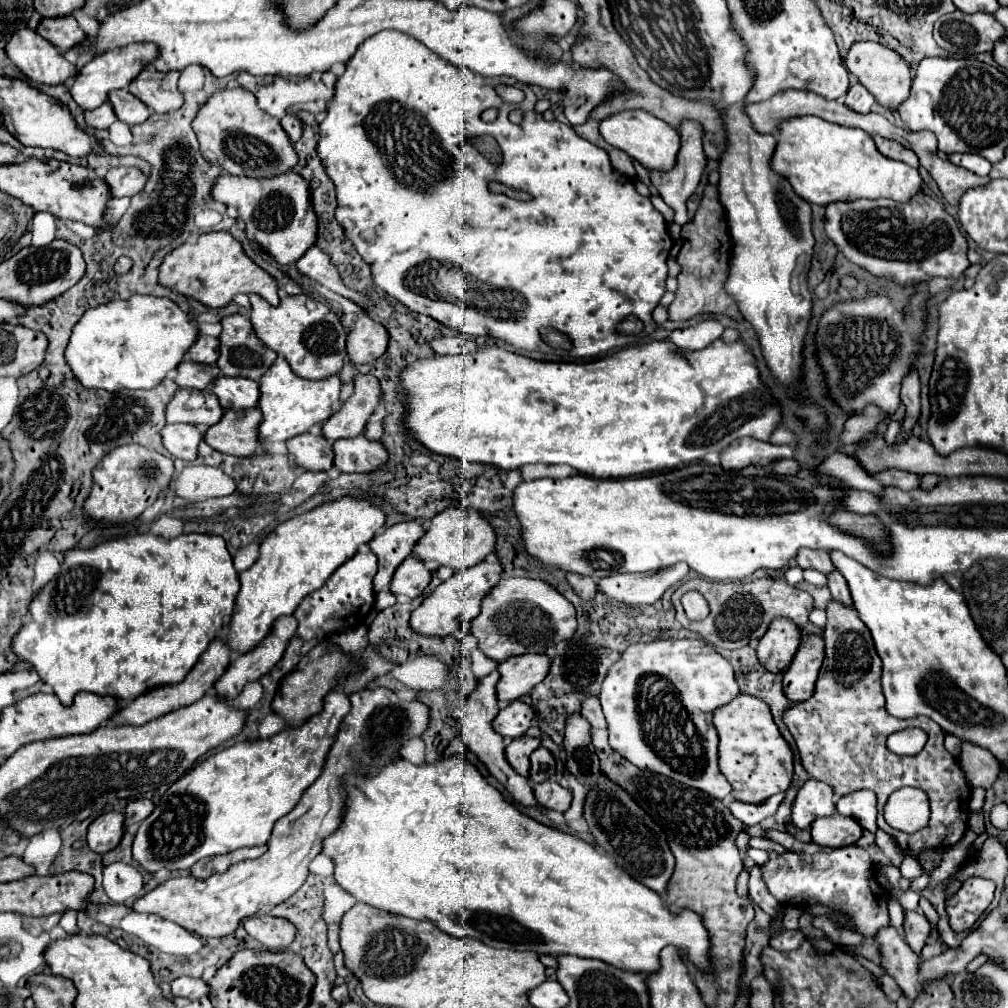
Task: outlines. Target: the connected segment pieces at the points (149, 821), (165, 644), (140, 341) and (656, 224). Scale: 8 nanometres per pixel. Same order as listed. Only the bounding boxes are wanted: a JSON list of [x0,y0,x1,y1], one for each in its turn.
[[132,690,350,874],[12,532,238,706],[64,296,198,392],[316,30,672,358]]

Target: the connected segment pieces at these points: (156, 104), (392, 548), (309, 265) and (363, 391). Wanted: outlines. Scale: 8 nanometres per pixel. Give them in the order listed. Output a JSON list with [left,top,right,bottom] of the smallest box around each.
[[130,68,182,112],[370,520,424,590],[296,246,370,304],[322,374,380,442]]

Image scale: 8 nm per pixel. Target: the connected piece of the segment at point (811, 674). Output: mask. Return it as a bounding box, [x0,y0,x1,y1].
[784,634,824,704]

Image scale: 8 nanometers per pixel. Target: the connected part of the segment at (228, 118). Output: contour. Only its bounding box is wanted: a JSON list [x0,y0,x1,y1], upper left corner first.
[192,88,298,178]

